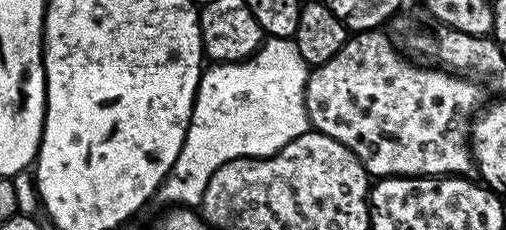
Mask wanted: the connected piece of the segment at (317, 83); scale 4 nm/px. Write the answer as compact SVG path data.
M355 31L348 37L351 38L339 50L336 48L324 65L316 64L307 74L305 107L310 128L344 145L375 179L470 174L473 158L469 134L483 97L480 86L466 76L432 71L408 59L383 31Z

